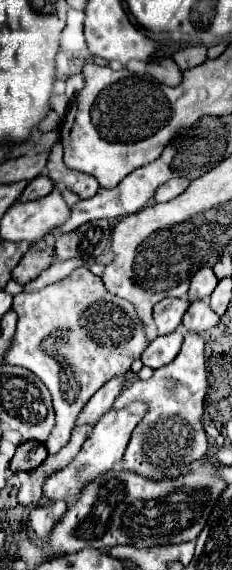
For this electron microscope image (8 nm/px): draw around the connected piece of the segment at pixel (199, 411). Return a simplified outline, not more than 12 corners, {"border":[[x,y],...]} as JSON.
{"border":[[204,338],[120,392],[148,406],[122,470],[148,480],[190,474],[204,458],[209,388]]}

